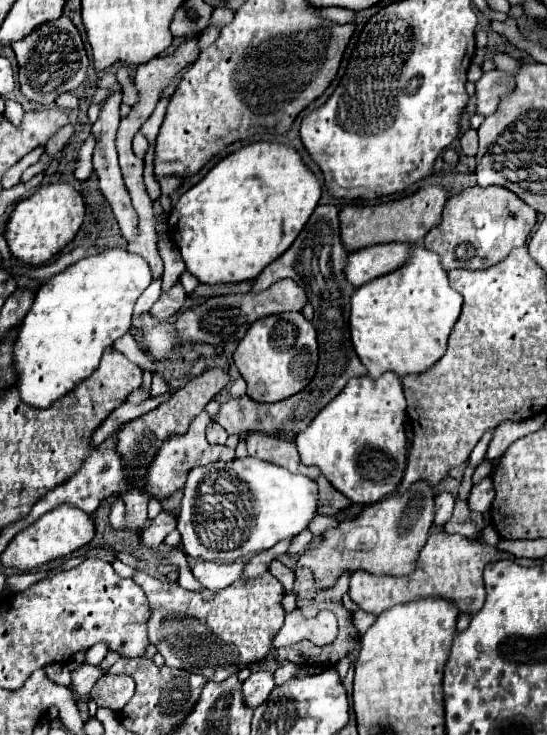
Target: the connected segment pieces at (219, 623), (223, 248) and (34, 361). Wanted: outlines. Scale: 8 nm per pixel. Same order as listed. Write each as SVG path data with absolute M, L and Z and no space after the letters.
M136 570L132 580L144 590L150 602L148 638L164 656L166 666L202 674L214 682L222 682L266 658L274 636L284 624L284 610L280 606L284 588L270 572L256 578L240 578L224 590L216 590L210 600L180 584L164 584L142 570Z
M252 142L224 156L208 174L184 192L168 216L170 240L178 246L186 270L206 284L242 282L256 278L270 262L282 256L314 212L322 194L316 174L304 164L298 150L288 144Z
M106 248L94 256L82 258L68 266L64 272L50 278L36 292L36 300L22 320L22 332L18 334L18 344L14 344L14 358L18 360L18 390L26 404L34 408L48 408L54 400L70 392L78 382L82 382L94 368L102 352L112 346L116 338L130 330L132 310L138 296L150 286L152 270L140 254L132 254L126 248Z

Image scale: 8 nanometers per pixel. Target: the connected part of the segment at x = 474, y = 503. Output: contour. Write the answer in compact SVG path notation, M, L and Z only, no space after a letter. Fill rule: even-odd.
M486 476L480 484L472 486L472 494L468 498L468 504L470 504L470 508L474 508L478 512L486 512L486 510L490 510L492 500L494 500L494 486L492 486L490 476Z

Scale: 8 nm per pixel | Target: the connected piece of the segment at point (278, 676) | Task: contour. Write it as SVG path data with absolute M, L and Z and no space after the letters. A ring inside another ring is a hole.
M286 662L286 664L282 664L282 666L274 672L274 680L276 680L276 684L284 684L284 682L290 680L292 676L296 676L298 670L300 670L300 664L294 664L294 662Z

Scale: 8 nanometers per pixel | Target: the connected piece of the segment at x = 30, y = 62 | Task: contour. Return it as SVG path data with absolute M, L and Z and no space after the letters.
M68 16L44 22L26 34L22 40L10 44L18 60L18 82L22 94L38 104L52 104L60 94L76 90L88 72L88 56L78 28Z

